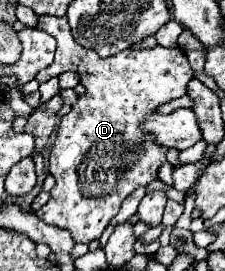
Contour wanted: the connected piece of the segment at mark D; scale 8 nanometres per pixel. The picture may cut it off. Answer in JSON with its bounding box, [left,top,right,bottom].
[36,18,192,244]

